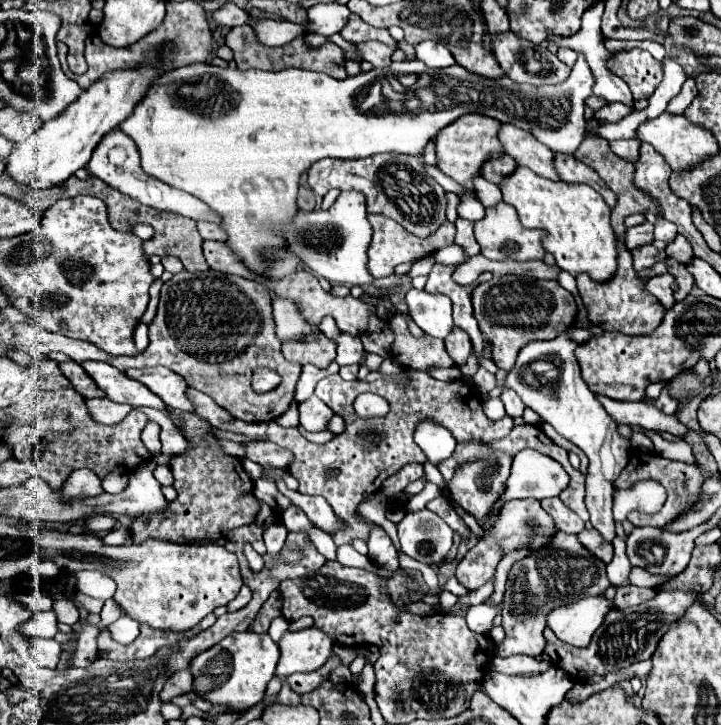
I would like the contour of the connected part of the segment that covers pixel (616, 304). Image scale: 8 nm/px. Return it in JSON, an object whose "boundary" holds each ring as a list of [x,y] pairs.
{"boundary":[[[617,239],[617,273],[603,283],[597,283],[587,273],[581,273],[577,275],[577,287],[585,307],[589,309],[589,321],[593,325],[603,327],[605,331],[619,331],[625,335],[647,335],[661,323],[665,315],[665,309],[659,307],[659,301],[645,291],[643,281],[633,271],[631,253],[619,239]]]}

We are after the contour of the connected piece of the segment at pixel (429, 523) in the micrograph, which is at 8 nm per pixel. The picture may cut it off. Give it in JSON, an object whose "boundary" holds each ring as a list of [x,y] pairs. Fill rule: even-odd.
{"boundary":[[[421,509],[403,517],[397,525],[397,535],[403,553],[425,565],[437,565],[451,549],[453,529],[429,509]]]}

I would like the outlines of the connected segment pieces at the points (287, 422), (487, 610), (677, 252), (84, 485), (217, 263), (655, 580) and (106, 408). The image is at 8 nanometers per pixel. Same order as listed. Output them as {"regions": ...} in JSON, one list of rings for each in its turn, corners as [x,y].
{"regions":[[[[291,405],[289,411],[285,411],[279,419],[277,419],[279,425],[285,425],[285,427],[291,427],[291,425],[299,425],[299,413],[297,413],[297,405]]],[[[475,605],[467,611],[465,619],[467,625],[477,631],[477,633],[487,633],[493,627],[493,617],[499,613],[501,607],[491,607],[491,605]]],[[[677,235],[677,243],[669,243],[665,253],[667,253],[667,257],[677,259],[679,263],[687,263],[689,257],[693,257],[693,249],[691,249],[689,241],[685,241],[683,235]]],[[[77,469],[77,473],[73,471],[71,477],[61,487],[61,497],[65,501],[73,499],[73,497],[85,499],[85,497],[93,497],[99,493],[103,493],[101,479],[95,473],[91,473],[89,469]]],[[[203,241],[203,255],[207,259],[209,269],[213,271],[221,271],[221,273],[233,273],[239,277],[247,277],[253,281],[261,281],[259,277],[253,277],[247,273],[245,265],[241,267],[237,257],[233,257],[233,253],[229,253],[229,247],[225,247],[219,241]]],[[[633,567],[629,573],[629,583],[637,585],[637,587],[655,587],[659,583],[665,583],[665,577],[653,577],[649,571],[641,569],[641,567]]],[[[99,397],[99,399],[87,399],[87,411],[91,415],[93,421],[97,423],[119,423],[129,411],[131,405],[121,405],[121,403],[113,403],[107,397]]]]}

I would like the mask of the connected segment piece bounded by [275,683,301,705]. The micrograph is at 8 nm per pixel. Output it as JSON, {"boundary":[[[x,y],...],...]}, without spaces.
{"boundary":[[[283,683],[283,689],[279,691],[279,695],[277,695],[277,701],[275,701],[275,703],[299,705],[301,701],[299,701],[299,695],[293,695],[293,693],[291,693],[291,689],[289,689],[289,685],[287,685],[287,683]]]}

